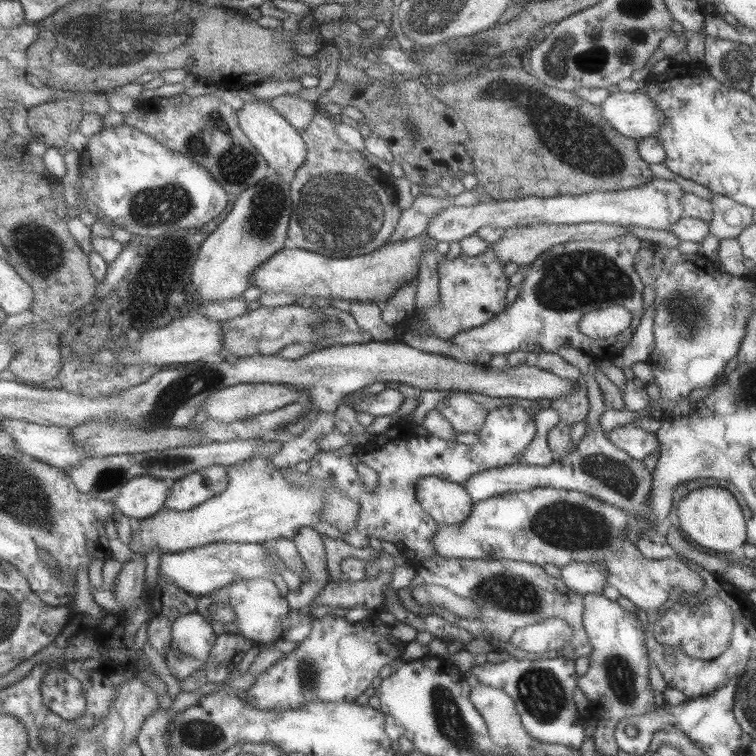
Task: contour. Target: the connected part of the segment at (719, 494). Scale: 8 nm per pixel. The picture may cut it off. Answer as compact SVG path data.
M703 484L700 488L691 488L686 491L686 494L679 501L677 515L681 522L683 534L687 536L686 538L692 542L697 542L704 548L710 548L710 550L716 550L716 552L733 553L747 543L747 524L742 507L731 492L720 487L719 484Z

